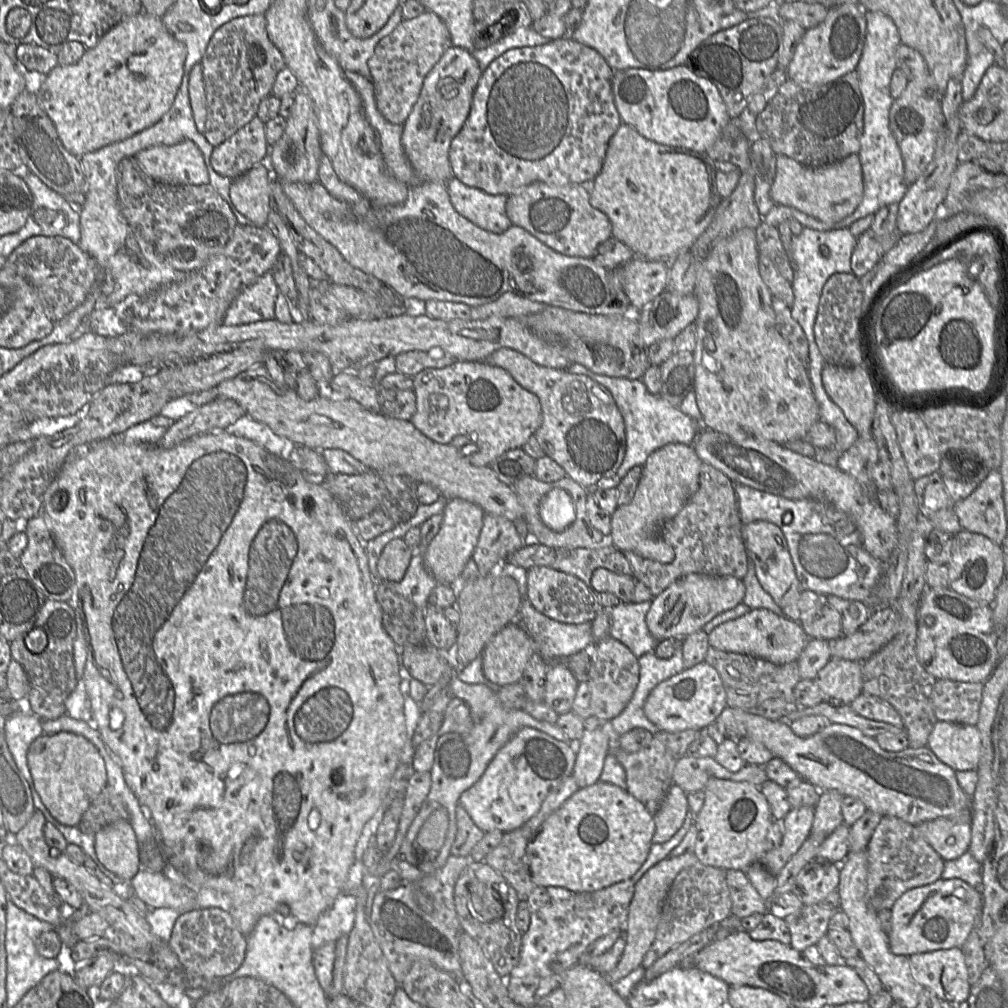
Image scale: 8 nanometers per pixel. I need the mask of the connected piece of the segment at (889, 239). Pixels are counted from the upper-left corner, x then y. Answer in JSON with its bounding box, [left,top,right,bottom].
[851,231,900,278]

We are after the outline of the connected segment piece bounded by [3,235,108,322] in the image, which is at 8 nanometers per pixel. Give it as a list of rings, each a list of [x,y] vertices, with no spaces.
[[[32,236],[9,256],[3,269],[26,279],[36,289],[47,316],[58,321],[78,307],[107,278],[106,272],[79,244],[62,236]]]

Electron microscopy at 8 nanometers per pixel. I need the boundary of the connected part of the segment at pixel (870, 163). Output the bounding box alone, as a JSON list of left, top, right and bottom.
[762,11,909,231]

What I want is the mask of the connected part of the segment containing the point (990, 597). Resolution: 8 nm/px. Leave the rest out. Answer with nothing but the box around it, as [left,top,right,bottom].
[948,529,1005,604]

